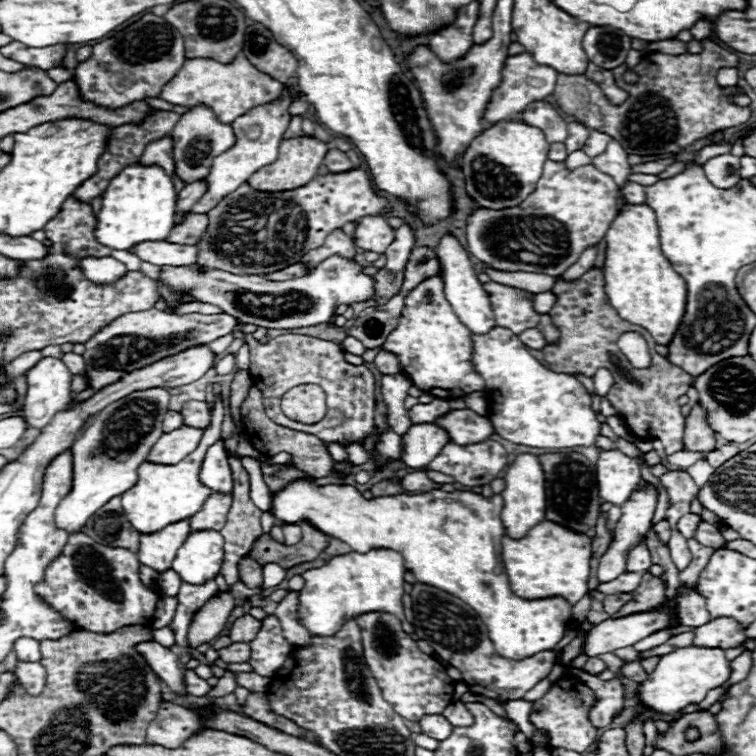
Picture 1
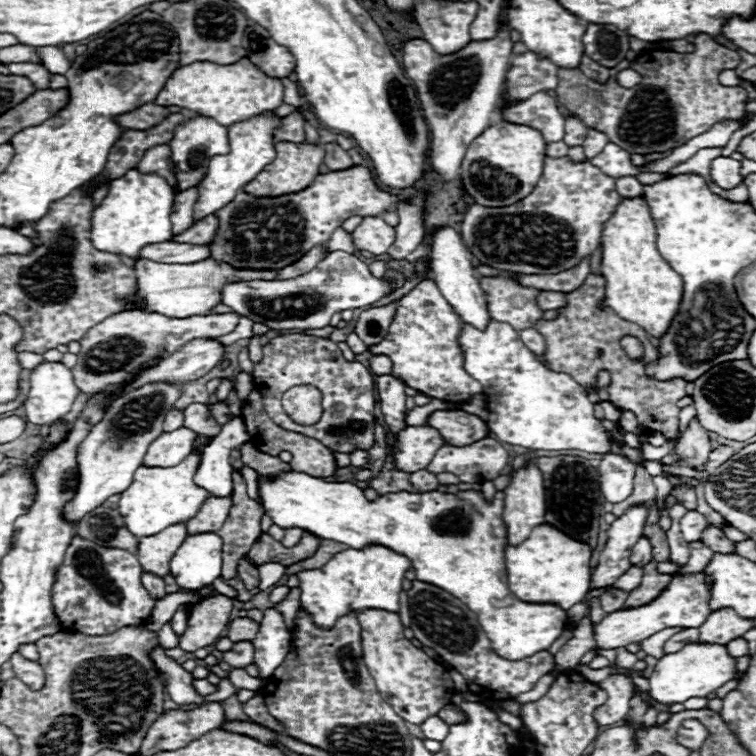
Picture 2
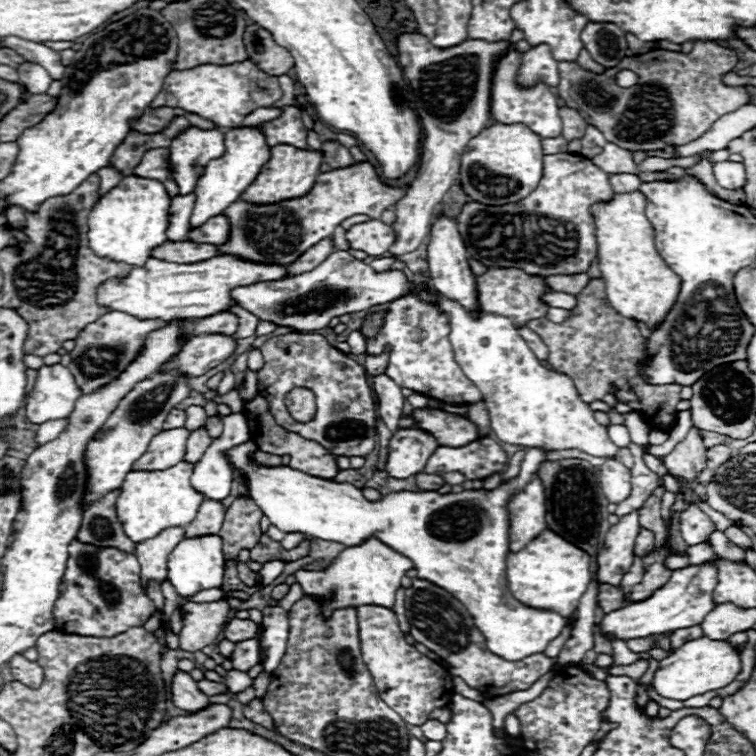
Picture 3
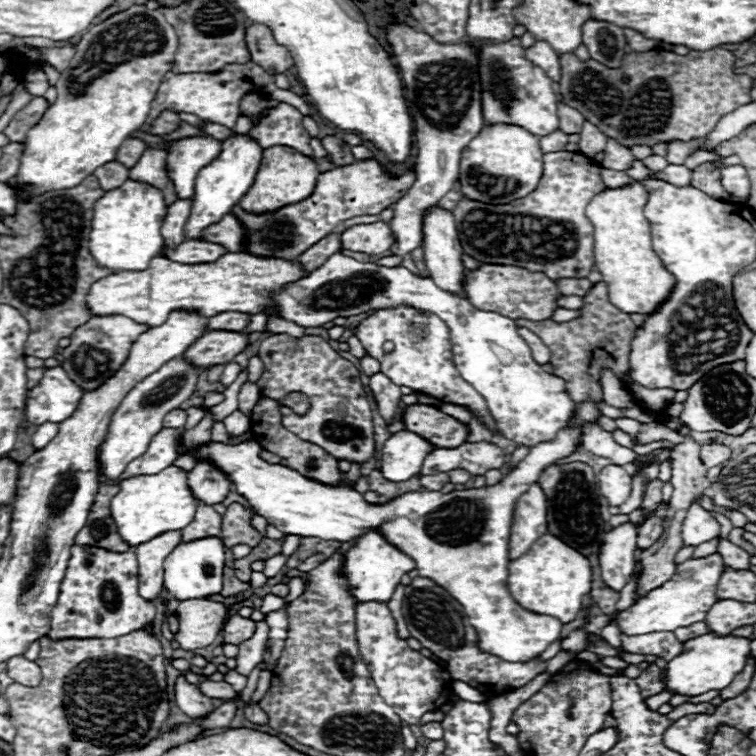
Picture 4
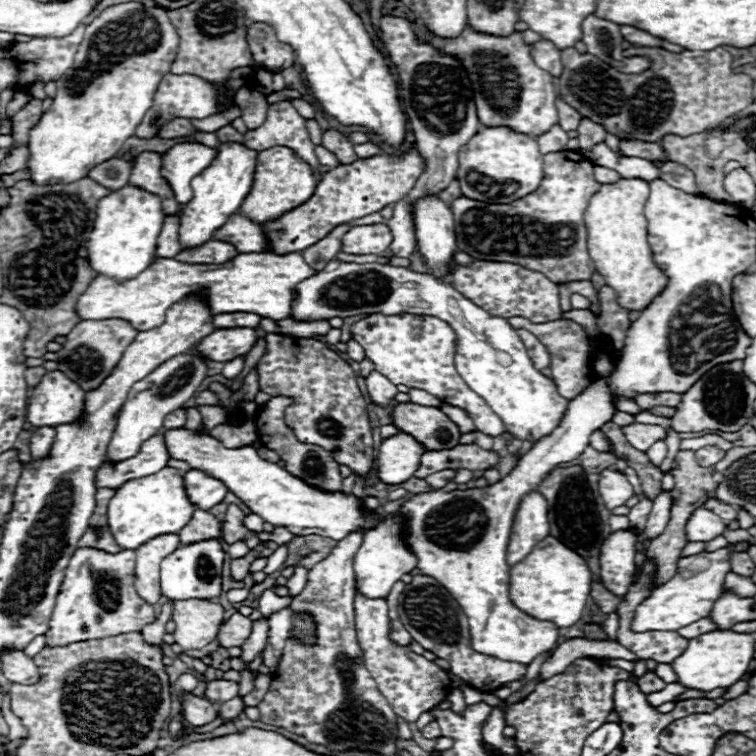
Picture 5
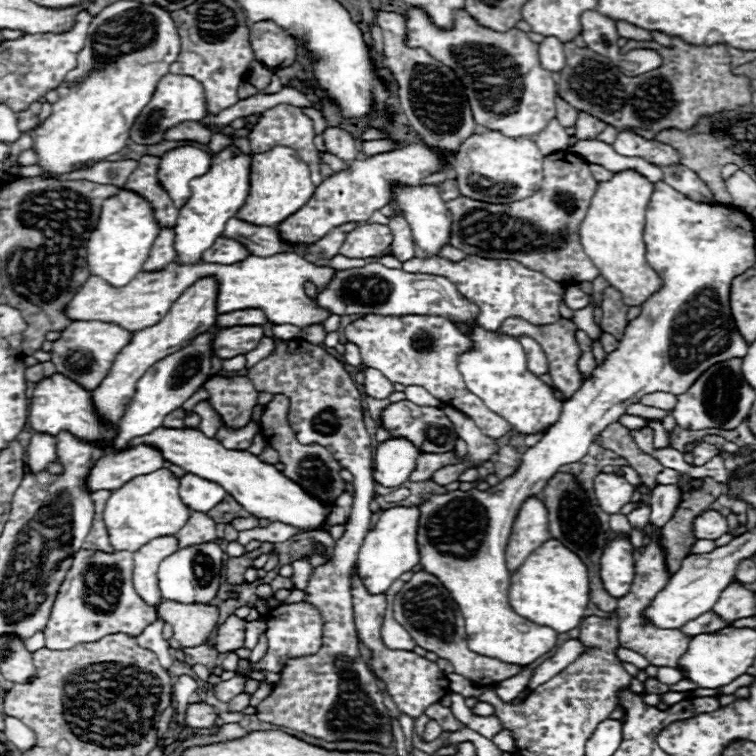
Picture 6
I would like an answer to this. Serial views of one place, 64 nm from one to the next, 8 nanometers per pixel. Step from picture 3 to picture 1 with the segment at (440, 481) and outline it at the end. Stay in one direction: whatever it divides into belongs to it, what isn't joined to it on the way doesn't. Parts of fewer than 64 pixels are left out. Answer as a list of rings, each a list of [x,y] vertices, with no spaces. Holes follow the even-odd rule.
[[[410,472],[402,478],[402,486],[406,490],[412,490],[412,492],[430,492],[434,490],[434,482],[428,478],[426,472]]]

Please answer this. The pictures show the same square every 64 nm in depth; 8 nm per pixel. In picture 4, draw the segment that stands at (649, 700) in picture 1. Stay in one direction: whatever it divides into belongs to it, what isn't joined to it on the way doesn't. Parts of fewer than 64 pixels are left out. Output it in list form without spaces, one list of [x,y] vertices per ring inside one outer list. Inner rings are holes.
[[[704,634],[698,638],[692,638],[684,644],[682,656],[676,656],[668,662],[668,674],[664,676],[666,688],[674,690],[676,694],[688,694],[698,696],[708,690],[722,690],[726,688],[736,674],[740,674],[746,666],[750,654],[750,638],[738,638],[738,636],[716,636],[716,634]]]

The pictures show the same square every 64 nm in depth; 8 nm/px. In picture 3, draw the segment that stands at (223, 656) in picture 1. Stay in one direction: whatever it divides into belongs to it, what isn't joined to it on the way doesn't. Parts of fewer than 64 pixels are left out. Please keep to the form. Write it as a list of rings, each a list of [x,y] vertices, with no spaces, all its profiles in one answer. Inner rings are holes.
[[[260,626],[254,638],[236,644],[234,654],[230,656],[230,660],[232,660],[232,664],[234,664],[234,670],[248,672],[252,666],[256,666],[256,664],[260,662],[260,642],[258,642],[258,640],[260,640],[262,630],[264,630],[264,628]]]

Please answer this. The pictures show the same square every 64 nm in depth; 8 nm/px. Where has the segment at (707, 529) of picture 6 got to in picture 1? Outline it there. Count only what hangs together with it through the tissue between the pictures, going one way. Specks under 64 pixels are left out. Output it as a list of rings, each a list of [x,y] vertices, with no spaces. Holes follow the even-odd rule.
[[[690,512],[690,514],[682,516],[682,520],[678,520],[678,530],[680,530],[680,534],[684,538],[694,538],[694,532],[696,532],[696,528],[698,528],[700,522],[702,522],[702,518],[698,514]]]

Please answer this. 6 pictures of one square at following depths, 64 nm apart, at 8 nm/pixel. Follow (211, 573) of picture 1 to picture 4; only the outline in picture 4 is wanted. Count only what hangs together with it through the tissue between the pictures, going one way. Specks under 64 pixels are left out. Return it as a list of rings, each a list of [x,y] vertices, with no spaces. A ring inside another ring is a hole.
[[[220,538],[194,540],[194,544],[178,544],[174,552],[164,560],[164,588],[176,600],[206,598],[220,594],[222,590],[222,568],[224,568],[224,544]]]

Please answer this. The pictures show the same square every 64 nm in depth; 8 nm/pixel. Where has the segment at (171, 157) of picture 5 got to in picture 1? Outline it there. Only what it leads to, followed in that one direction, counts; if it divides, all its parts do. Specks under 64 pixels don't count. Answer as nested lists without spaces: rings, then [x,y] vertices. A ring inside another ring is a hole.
[[[192,108],[186,114],[182,114],[178,124],[174,126],[172,146],[174,146],[174,162],[178,178],[184,184],[192,184],[208,176],[214,156],[220,156],[222,152],[234,146],[234,132],[230,124],[218,122],[214,112],[210,112],[208,108]]]

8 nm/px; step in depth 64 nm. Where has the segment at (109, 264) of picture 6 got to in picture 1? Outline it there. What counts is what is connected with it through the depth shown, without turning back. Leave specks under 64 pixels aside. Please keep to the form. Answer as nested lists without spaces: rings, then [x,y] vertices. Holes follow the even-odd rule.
[[[132,164],[124,168],[114,180],[110,180],[104,196],[102,208],[96,214],[96,240],[110,250],[130,250],[140,242],[166,240],[174,228],[174,206],[178,192],[174,190],[172,178],[162,172],[162,168],[146,168]]]

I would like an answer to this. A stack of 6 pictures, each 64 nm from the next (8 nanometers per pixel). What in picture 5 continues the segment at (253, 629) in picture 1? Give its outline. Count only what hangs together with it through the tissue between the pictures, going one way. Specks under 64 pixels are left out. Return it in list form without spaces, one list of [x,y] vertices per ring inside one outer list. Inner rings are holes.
[[[236,612],[220,626],[218,642],[220,642],[222,648],[242,646],[244,640],[250,636],[250,630],[252,630],[252,620]]]

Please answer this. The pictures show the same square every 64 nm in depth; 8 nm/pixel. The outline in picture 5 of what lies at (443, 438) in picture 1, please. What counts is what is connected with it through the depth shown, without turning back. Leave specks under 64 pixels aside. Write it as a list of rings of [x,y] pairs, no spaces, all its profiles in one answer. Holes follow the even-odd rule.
[[[404,432],[386,438],[376,456],[376,470],[378,478],[392,486],[392,484],[402,484],[414,476],[420,464],[420,456],[426,450],[422,444],[418,444],[412,436],[406,436]]]

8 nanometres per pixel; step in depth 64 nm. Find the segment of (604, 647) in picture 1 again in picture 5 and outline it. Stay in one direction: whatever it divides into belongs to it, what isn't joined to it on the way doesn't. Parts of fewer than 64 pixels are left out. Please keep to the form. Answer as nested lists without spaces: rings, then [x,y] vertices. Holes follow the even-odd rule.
[[[734,542],[726,548],[714,552],[702,552],[696,556],[686,556],[678,564],[678,572],[674,578],[658,586],[644,604],[638,606],[636,618],[632,622],[632,630],[646,632],[646,630],[680,630],[704,616],[710,614],[714,602],[720,598],[724,588],[724,578],[732,570],[730,568],[730,552],[746,552],[752,544],[750,542]]]

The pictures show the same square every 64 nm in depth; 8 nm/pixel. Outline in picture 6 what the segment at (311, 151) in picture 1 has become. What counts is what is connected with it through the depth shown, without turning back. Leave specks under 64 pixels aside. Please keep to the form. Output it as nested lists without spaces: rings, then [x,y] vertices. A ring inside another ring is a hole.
[[[276,146],[270,152],[252,156],[248,198],[236,218],[254,226],[276,226],[294,212],[298,212],[312,196],[314,184],[310,180],[308,166],[296,158],[296,150],[288,146]]]

